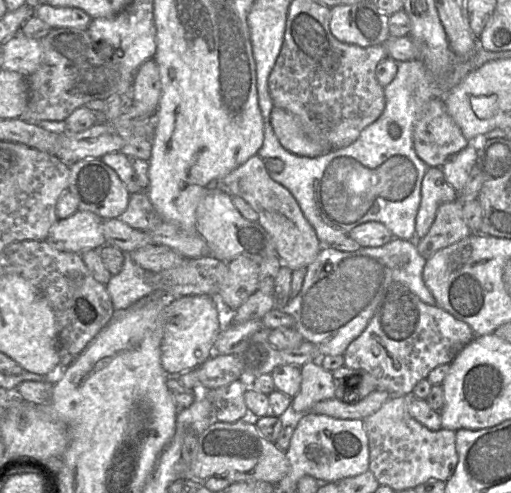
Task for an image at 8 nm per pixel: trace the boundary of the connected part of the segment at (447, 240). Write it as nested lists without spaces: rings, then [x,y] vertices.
[[[457,198],[442,204],[424,237],[416,239],[419,253],[427,260],[438,250],[454,244],[471,234],[463,214],[463,203]]]

